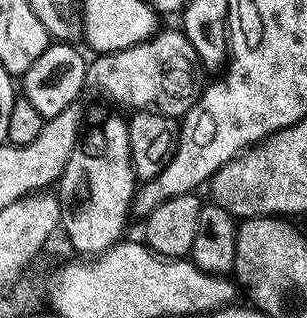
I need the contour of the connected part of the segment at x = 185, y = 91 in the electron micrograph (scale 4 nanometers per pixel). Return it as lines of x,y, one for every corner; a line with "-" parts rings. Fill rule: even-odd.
159,29
150,39
129,49
99,53
94,58
86,68
86,82
90,89
100,91
119,107
147,109
154,105
168,117
181,117
199,97
201,82
195,76
197,56
182,30

